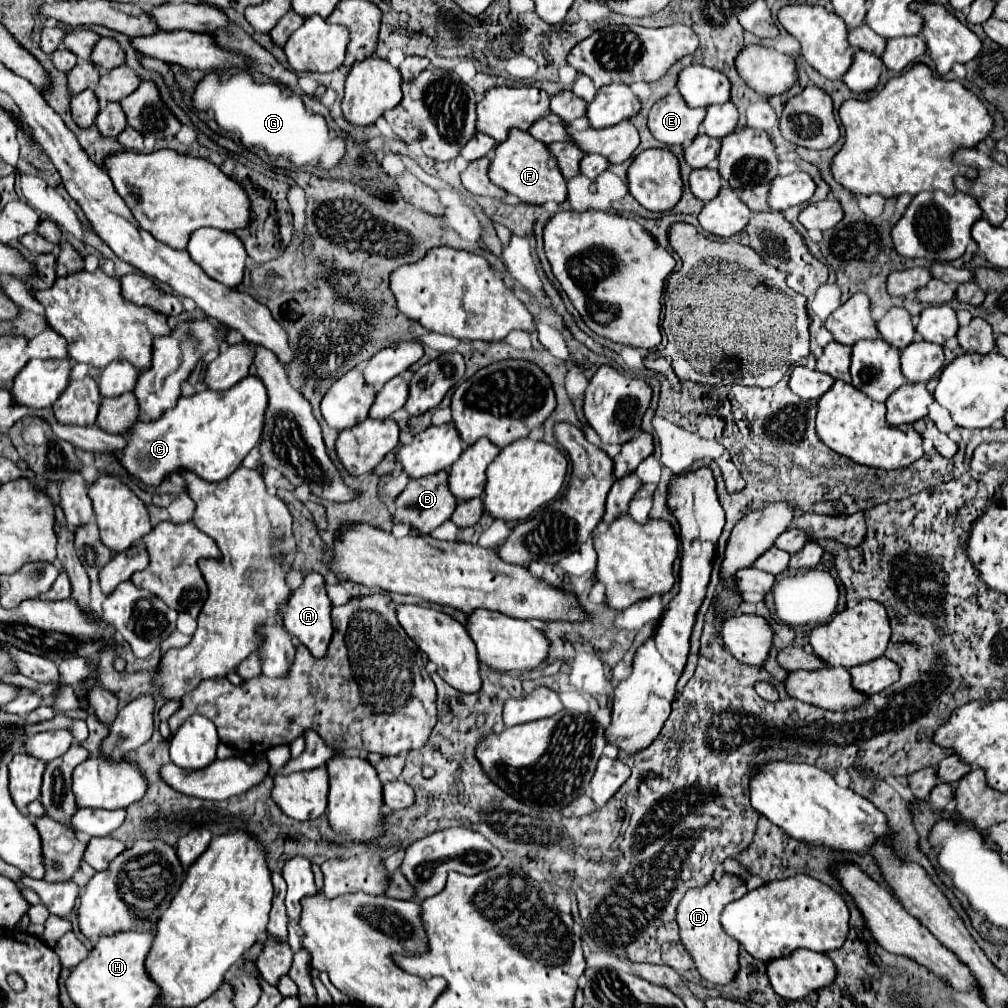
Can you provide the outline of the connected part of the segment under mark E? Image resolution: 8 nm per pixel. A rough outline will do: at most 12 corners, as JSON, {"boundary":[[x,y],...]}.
{"boundary":[[674,90],[648,116],[652,136],[668,146],[698,136],[704,108]]}

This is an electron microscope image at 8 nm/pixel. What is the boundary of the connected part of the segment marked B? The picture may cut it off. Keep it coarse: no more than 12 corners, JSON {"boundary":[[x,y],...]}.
{"boundary":[[448,472],[410,480],[394,520],[430,534],[456,510]]}

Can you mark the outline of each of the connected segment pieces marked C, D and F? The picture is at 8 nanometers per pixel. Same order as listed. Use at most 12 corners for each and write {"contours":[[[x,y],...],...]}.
{"contours":[[[256,376],[182,396],[112,454],[154,488],[220,482],[258,446]],[[722,876],[676,908],[682,946],[710,984],[730,984],[740,946],[720,924],[746,886]],[[518,128],[490,180],[526,204],[562,204],[566,180],[544,142]]]}

